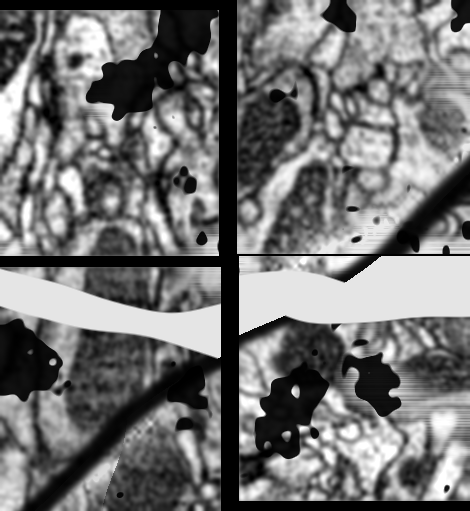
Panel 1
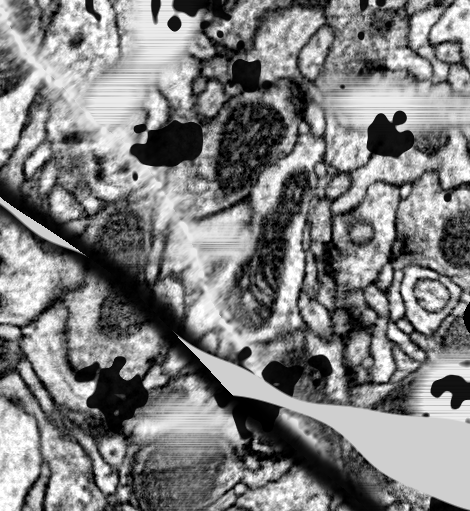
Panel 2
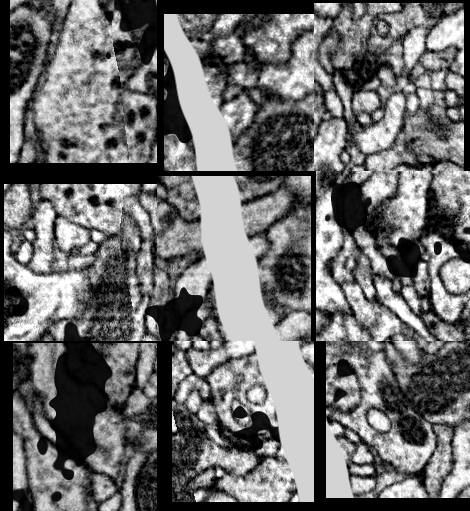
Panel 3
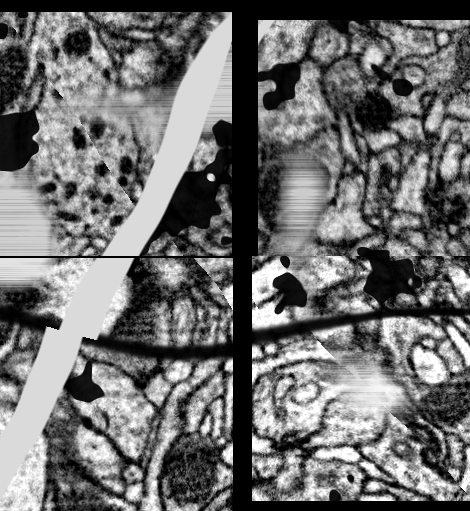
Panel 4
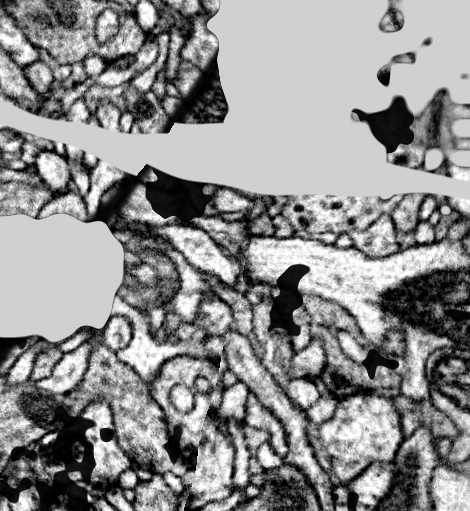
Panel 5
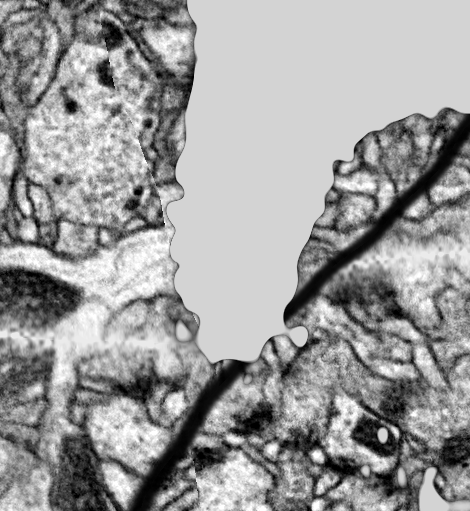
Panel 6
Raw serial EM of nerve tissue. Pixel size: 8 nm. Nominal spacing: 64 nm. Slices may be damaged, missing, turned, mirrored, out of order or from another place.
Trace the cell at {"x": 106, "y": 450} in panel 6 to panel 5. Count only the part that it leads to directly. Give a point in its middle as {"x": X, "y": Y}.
{"x": 368, "y": 429}

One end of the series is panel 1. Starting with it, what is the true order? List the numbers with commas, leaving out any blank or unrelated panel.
1, 2, 3, 4, 5, 6

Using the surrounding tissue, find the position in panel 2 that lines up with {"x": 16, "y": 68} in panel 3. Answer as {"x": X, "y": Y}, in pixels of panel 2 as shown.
{"x": 16, "y": 67}

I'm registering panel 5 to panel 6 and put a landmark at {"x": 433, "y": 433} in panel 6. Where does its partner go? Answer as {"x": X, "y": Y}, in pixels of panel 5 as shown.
{"x": 6, "y": 439}

